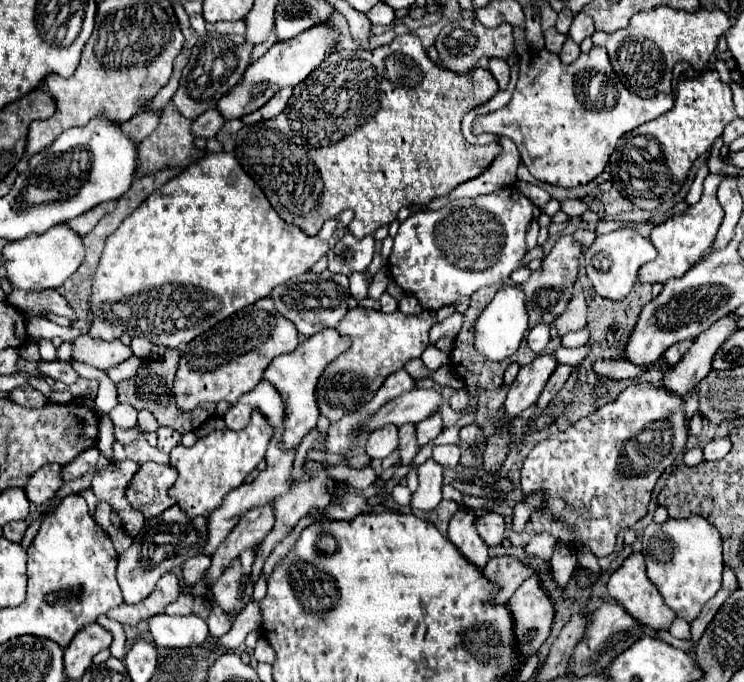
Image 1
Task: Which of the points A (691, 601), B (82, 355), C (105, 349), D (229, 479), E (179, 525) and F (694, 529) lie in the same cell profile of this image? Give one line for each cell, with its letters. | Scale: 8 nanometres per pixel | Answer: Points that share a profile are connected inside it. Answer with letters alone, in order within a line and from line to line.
A F
B C
D
E

